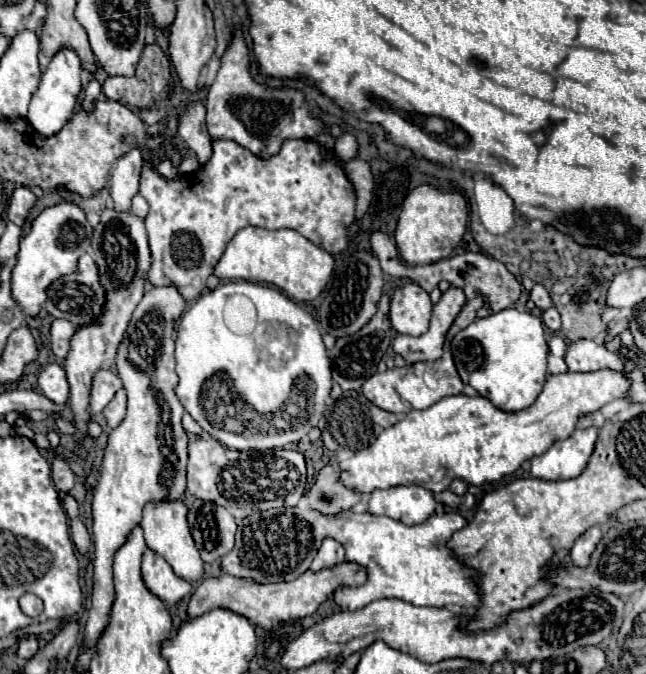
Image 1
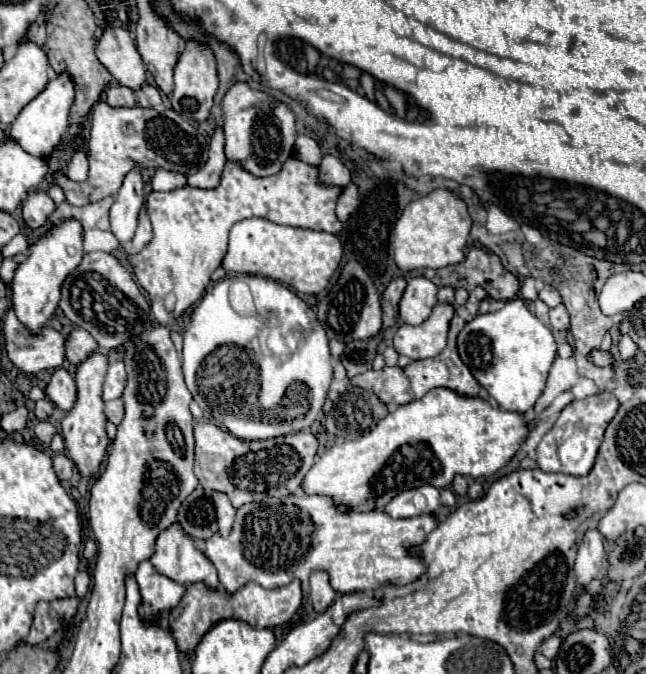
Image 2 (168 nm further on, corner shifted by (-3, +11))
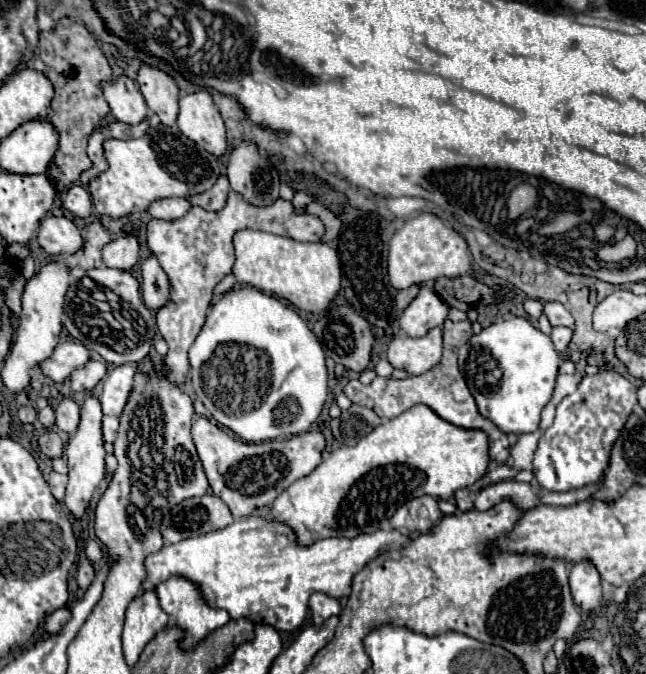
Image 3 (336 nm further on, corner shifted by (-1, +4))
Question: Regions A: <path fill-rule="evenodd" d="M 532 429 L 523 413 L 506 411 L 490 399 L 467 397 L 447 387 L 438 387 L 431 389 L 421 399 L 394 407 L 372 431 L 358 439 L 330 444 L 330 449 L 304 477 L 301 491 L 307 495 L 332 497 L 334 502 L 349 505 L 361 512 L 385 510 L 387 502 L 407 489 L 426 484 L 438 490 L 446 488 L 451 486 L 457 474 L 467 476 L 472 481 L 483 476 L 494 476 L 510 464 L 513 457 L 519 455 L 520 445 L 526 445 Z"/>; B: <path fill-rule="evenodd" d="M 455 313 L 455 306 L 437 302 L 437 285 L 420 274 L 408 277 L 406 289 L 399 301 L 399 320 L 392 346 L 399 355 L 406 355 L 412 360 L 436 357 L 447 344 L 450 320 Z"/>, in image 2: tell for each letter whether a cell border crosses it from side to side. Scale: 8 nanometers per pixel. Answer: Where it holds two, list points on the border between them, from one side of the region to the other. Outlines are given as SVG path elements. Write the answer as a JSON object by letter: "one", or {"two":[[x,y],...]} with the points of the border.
{"A":"one","B":{"two":[[436,301],[430,314],[420,324],[400,323]]}}

